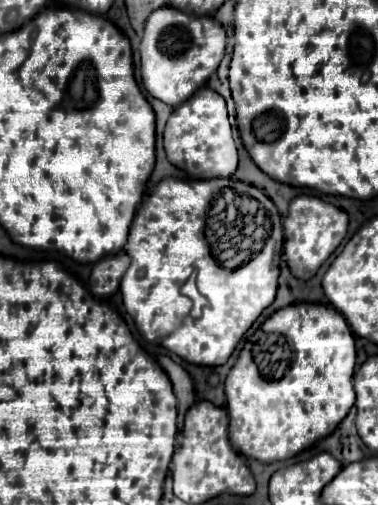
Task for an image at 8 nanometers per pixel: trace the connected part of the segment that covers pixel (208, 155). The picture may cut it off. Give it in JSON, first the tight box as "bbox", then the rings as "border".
{"bbox":[164,87,238,179],"border":[[[210,87],[198,89],[188,101],[170,115],[164,131],[164,149],[168,161],[196,179],[230,177],[238,167],[238,153],[232,139],[226,101]]]}

